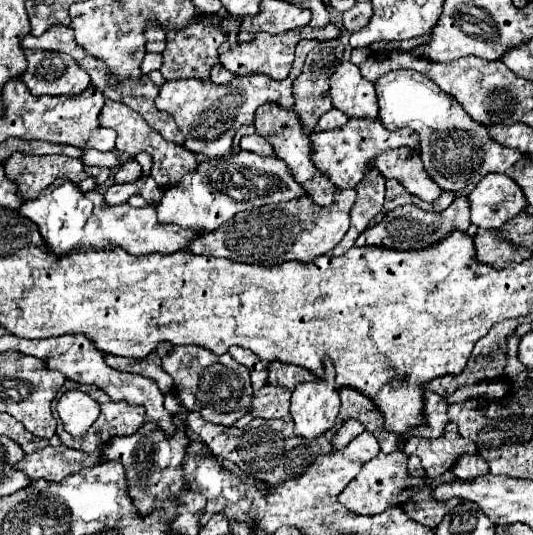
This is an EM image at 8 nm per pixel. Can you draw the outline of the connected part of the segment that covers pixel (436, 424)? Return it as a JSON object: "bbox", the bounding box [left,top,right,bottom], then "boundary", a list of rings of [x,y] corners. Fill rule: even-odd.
{"bbox":[399,390,447,440],"boundary":[[[425,390],[423,394],[423,418],[425,424],[407,428],[399,438],[405,440],[409,436],[423,436],[423,438],[439,438],[443,434],[447,420],[447,410],[445,410],[445,398],[441,398],[435,392]]]}

